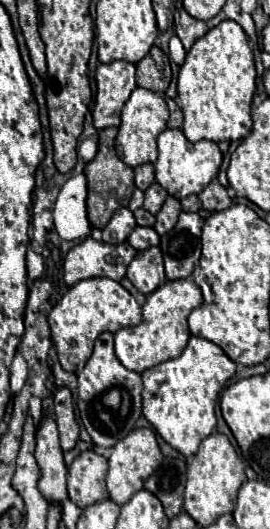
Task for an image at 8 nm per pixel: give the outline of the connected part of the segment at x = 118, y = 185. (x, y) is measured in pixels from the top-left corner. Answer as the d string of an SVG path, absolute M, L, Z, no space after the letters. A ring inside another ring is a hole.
M103 128L99 132L99 150L97 156L87 162L83 174L87 176L87 216L93 228L103 228L107 226L109 218L113 216L115 210L123 208L129 204L131 194L135 192L135 182L133 182L133 168L127 166L125 162L119 160L117 152L115 152L115 136L117 136L117 128Z

